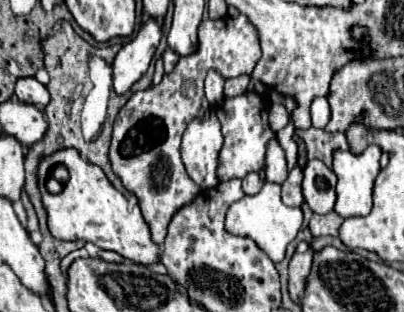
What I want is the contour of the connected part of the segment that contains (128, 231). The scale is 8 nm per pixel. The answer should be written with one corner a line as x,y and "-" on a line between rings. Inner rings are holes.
58,150
52,156
44,158
38,168
42,202
48,212
48,228
58,240
84,240
96,244
100,250
118,252
124,260
134,264
152,266
160,262
160,248
152,242
148,224
142,218
140,206
128,206
128,200
110,184
102,168
80,158
78,150
-
58,166
66,166
68,180
62,186
62,192
50,194
46,182
52,178

